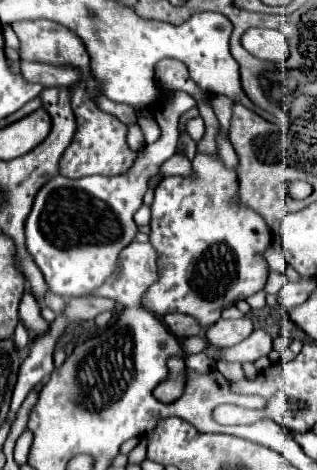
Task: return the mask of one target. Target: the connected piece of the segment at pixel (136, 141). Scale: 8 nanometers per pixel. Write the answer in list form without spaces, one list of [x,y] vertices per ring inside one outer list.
[[[138,123],[128,125],[128,147],[132,151],[138,151],[138,149],[142,149],[142,145],[146,145],[146,141],[144,141],[144,133],[138,127]]]

